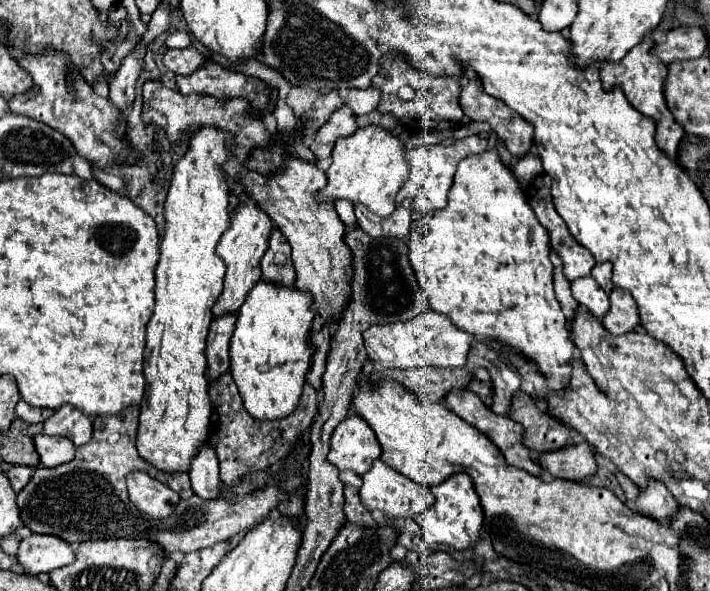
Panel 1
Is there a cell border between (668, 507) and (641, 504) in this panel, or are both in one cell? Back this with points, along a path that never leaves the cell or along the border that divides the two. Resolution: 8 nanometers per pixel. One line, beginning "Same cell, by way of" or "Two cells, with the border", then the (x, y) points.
Same cell, by way of (655, 506)

